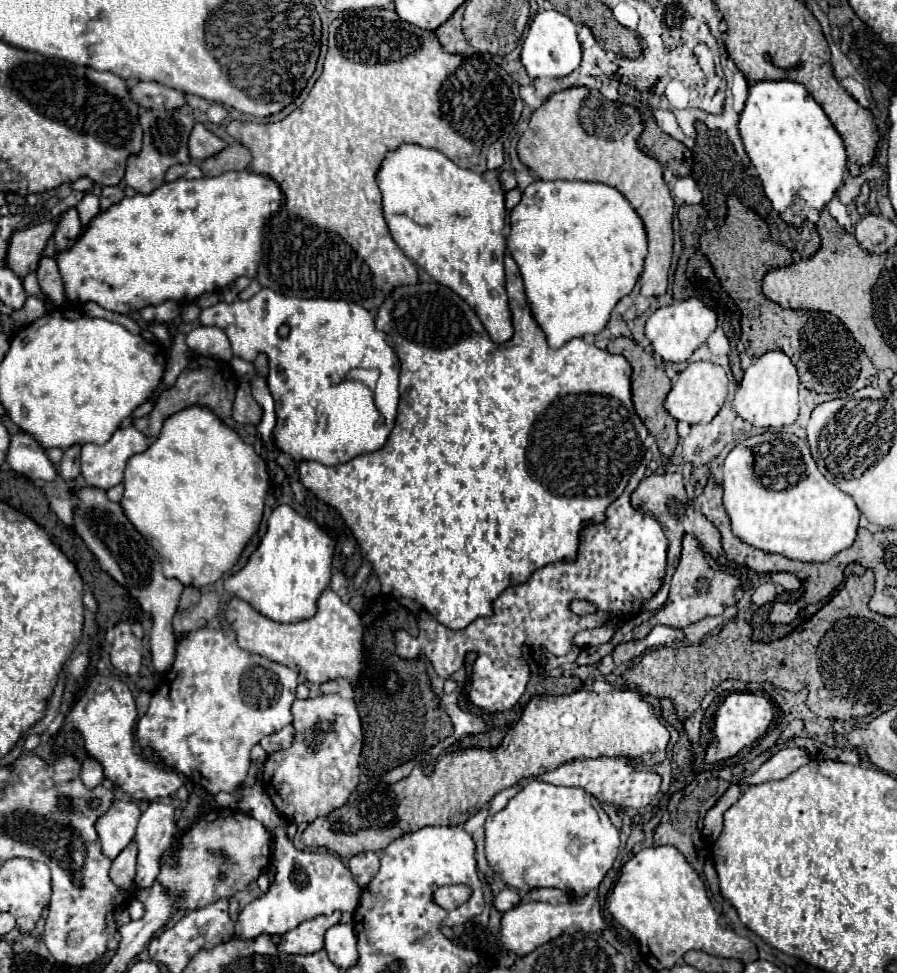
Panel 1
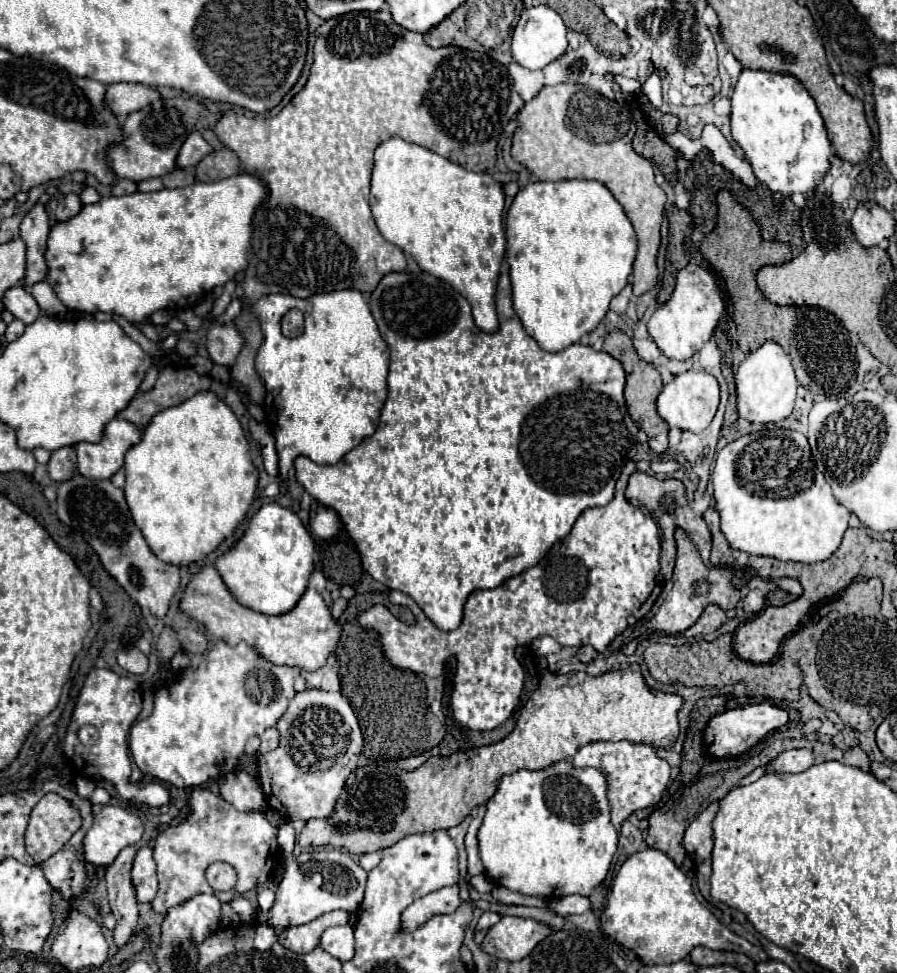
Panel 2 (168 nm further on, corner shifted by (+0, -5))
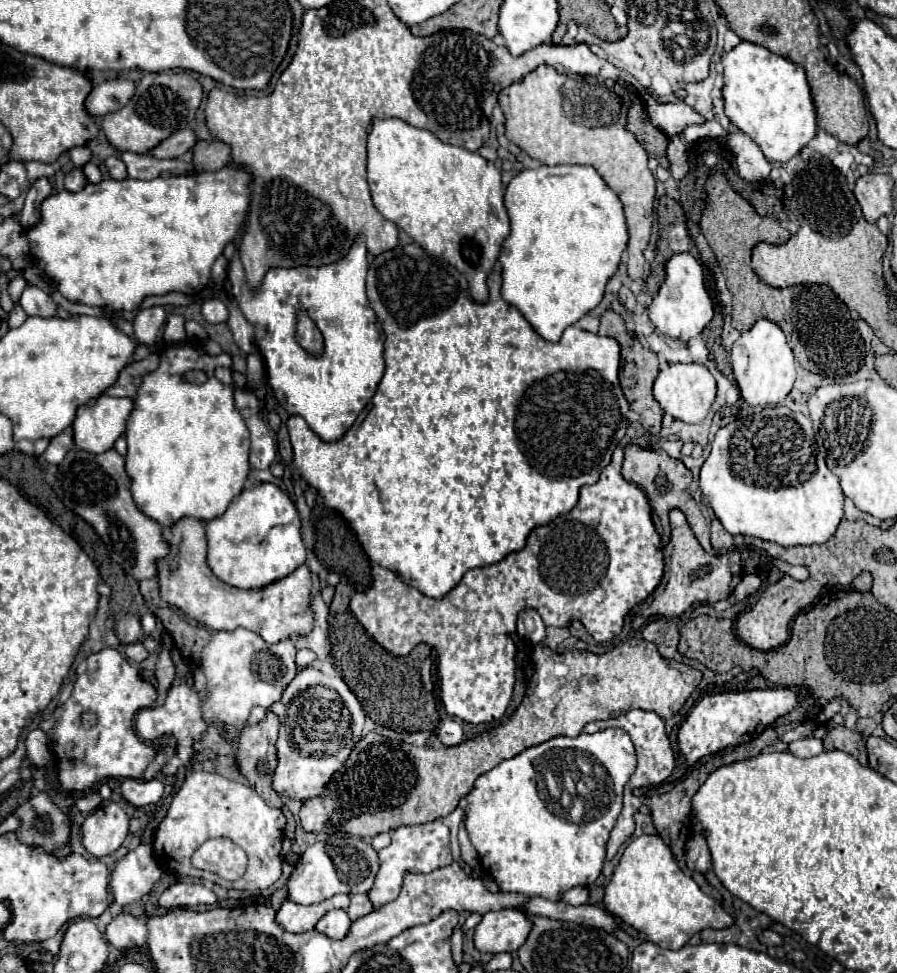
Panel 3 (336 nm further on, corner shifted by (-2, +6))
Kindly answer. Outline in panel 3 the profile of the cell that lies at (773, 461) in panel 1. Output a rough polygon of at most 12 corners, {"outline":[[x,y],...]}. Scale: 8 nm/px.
{"outline":[[811,420],[723,426],[701,490],[729,534],[823,544],[845,514]]}

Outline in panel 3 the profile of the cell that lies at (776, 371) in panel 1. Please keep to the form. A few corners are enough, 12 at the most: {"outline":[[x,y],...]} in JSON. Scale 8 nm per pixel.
{"outline":[[757,320],[731,350],[741,398],[775,406],[797,360],[783,330]]}

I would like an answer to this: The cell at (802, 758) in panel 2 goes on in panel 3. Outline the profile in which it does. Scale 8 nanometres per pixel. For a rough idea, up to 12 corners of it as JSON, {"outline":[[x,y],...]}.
{"outline":[[803,738],[789,744],[797,758],[811,758],[823,752],[823,742]]}

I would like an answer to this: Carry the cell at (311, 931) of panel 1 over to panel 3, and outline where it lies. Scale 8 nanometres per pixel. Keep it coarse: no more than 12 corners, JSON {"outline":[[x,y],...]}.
{"outline":[[349,894],[321,904],[297,906],[289,900],[277,912],[277,924],[303,934],[335,908],[349,908]]}

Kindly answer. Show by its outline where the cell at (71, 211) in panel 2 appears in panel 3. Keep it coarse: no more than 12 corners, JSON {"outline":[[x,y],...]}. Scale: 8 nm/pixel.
{"outline":[[81,168],[65,176],[65,190],[81,192],[87,186]]}

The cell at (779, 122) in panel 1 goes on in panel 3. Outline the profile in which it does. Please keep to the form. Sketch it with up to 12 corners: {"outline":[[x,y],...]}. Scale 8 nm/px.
{"outline":[[763,46],[723,54],[729,120],[769,162],[817,134],[805,70]]}

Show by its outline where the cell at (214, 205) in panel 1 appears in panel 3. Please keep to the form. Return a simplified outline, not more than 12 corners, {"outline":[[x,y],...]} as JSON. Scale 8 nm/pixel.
{"outline":[[239,166],[51,194],[31,256],[71,302],[199,294]]}

